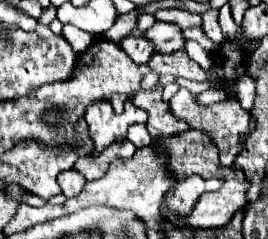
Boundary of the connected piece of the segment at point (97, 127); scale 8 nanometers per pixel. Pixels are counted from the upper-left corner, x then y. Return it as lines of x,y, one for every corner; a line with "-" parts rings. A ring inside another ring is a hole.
95,101
87,107
84,115
85,121
89,123
91,137
95,139
95,151
89,155
99,155
107,145
111,145
115,139
127,135
127,127
133,123
145,123
147,113
143,109
135,107
131,101
125,103
125,111
117,115
109,101

